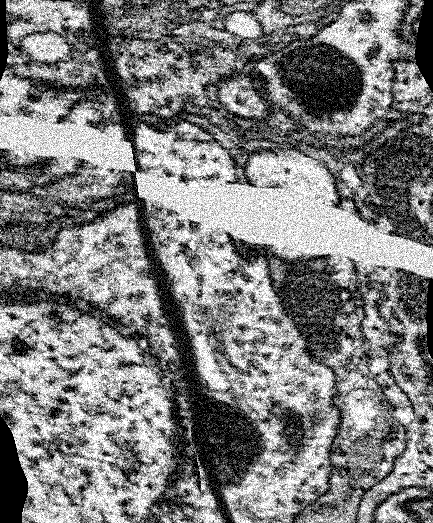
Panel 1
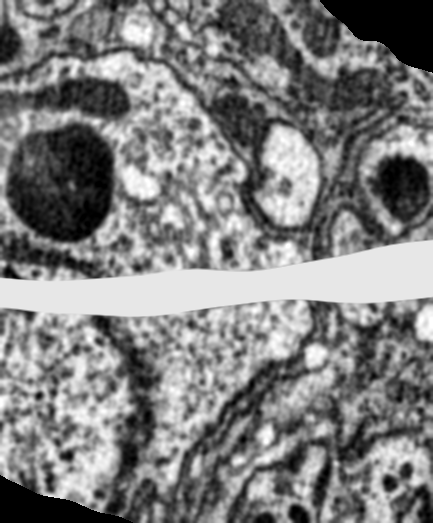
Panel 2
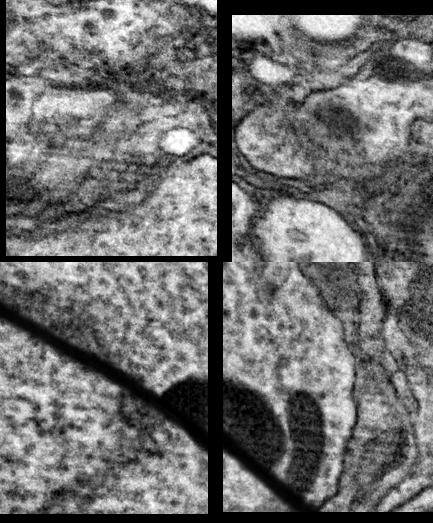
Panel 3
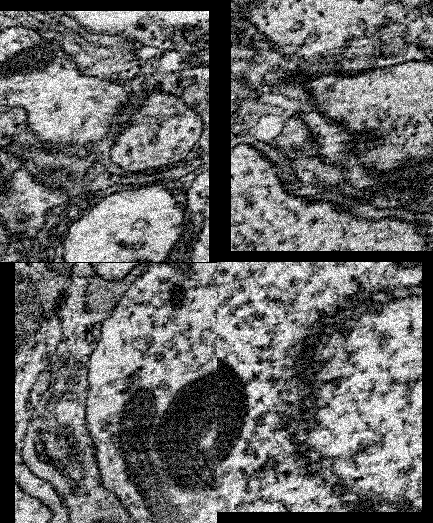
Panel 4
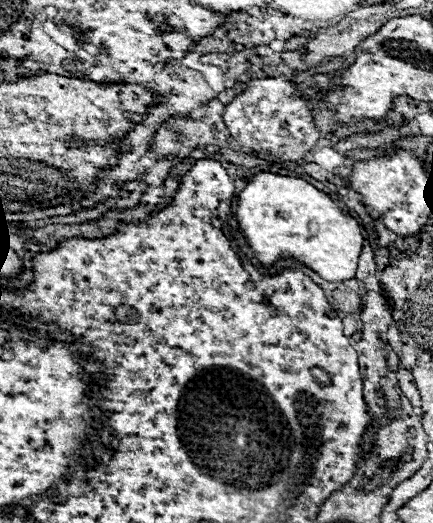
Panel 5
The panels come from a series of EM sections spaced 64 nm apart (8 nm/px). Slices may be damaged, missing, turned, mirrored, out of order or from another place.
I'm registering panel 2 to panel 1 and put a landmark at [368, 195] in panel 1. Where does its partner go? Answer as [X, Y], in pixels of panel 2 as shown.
[307, 108]

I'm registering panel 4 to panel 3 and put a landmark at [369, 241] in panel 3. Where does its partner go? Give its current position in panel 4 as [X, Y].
[64, 229]

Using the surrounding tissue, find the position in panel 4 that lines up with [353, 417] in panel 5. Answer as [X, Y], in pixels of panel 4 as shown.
[93, 418]

